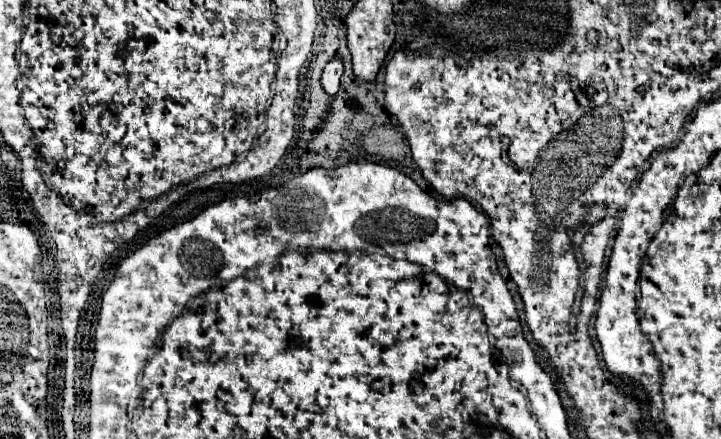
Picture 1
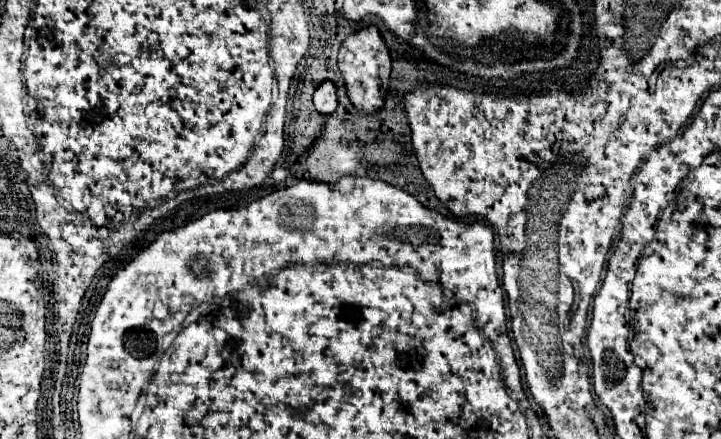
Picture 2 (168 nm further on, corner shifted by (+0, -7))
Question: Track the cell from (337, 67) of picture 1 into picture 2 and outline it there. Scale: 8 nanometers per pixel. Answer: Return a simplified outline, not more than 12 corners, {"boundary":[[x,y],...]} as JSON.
{"boundary":[[318,85],[314,107],[324,115],[336,111],[336,85]]}

